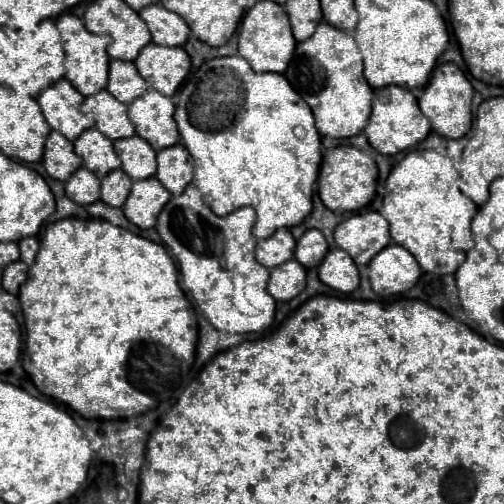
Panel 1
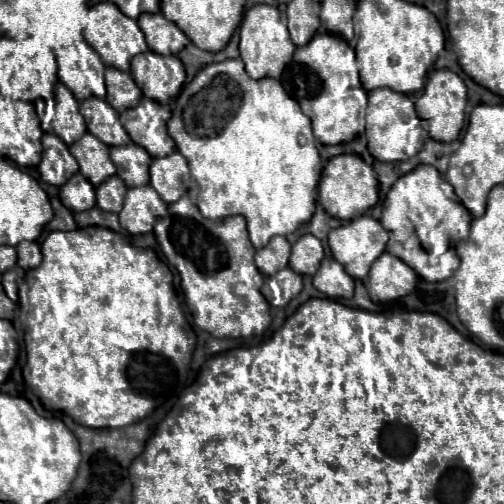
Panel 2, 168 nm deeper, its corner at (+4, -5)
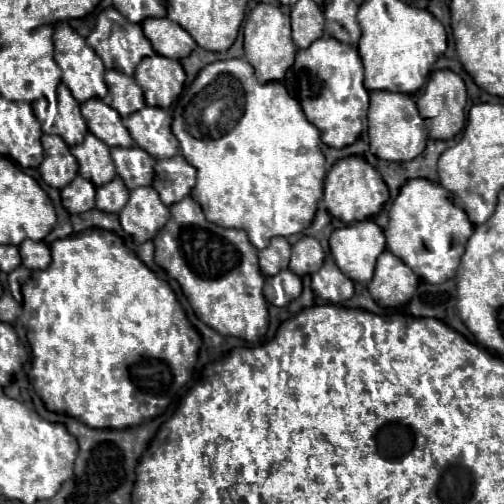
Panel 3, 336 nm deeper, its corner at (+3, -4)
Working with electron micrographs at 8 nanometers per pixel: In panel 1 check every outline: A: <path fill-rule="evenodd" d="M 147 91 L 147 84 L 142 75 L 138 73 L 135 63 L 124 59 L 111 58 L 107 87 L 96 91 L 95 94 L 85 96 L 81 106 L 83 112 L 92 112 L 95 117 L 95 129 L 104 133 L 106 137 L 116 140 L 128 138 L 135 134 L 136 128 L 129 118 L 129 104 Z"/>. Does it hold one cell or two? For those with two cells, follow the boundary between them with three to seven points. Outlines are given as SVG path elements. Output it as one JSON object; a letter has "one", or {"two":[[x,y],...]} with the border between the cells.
{"A":{"two":[[104,88],[120,101],[128,104]]}}

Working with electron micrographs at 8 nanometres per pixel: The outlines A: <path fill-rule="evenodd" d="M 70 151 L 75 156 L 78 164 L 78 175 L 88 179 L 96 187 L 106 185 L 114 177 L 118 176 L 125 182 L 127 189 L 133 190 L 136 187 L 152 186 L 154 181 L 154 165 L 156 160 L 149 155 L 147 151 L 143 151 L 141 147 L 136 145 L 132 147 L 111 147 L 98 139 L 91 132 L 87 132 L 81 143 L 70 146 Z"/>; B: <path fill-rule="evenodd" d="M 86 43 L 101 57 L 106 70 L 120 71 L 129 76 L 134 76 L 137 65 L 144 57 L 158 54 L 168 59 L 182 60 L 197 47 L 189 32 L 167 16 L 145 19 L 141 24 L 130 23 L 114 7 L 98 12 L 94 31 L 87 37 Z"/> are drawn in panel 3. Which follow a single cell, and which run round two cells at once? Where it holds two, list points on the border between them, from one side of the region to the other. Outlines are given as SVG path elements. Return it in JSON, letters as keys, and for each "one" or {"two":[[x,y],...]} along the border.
{"A":{"two":[[110,148],[110,157],[113,161],[116,175]]},"B":{"two":[[141,24],[144,36],[156,53]]}}

